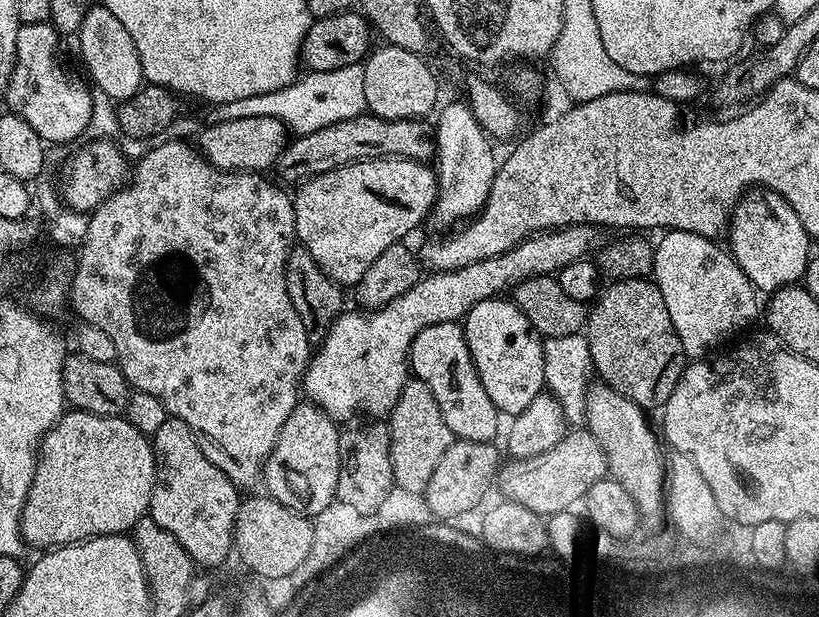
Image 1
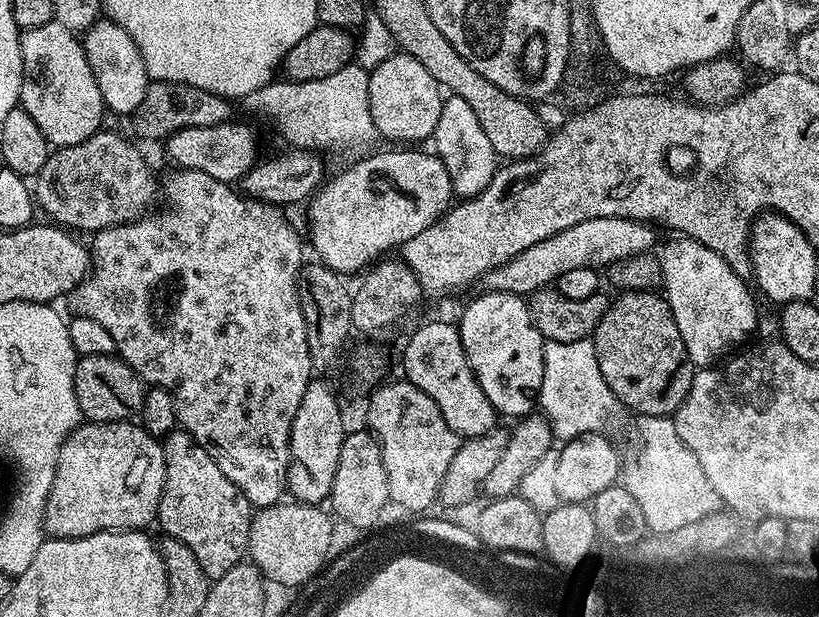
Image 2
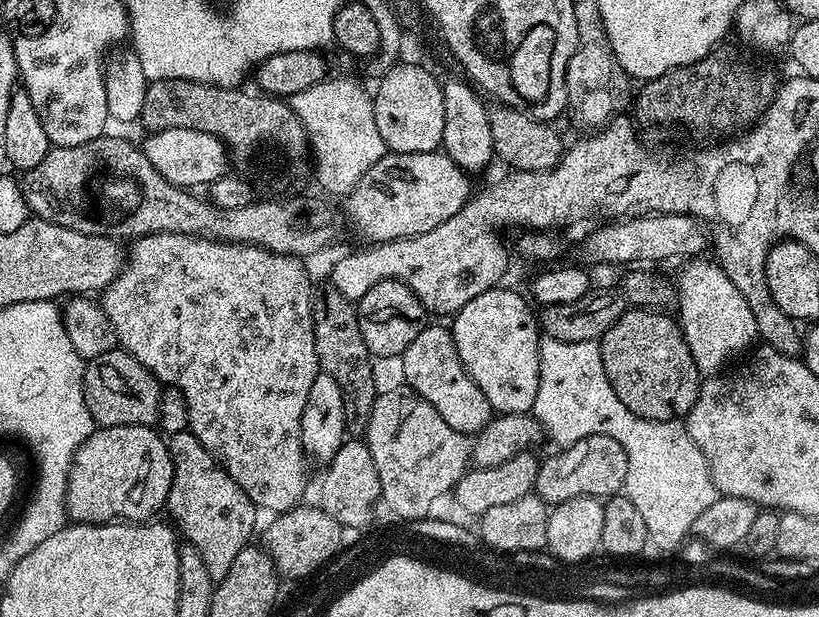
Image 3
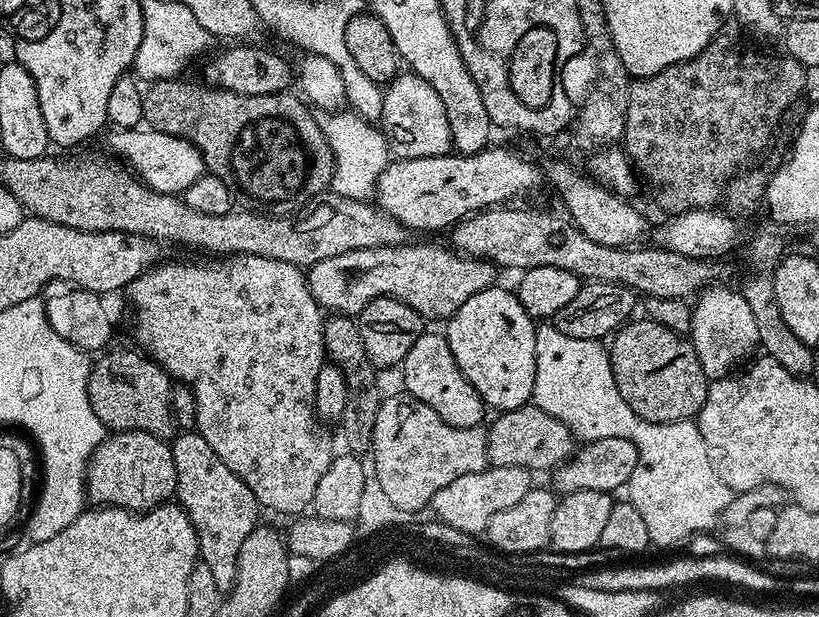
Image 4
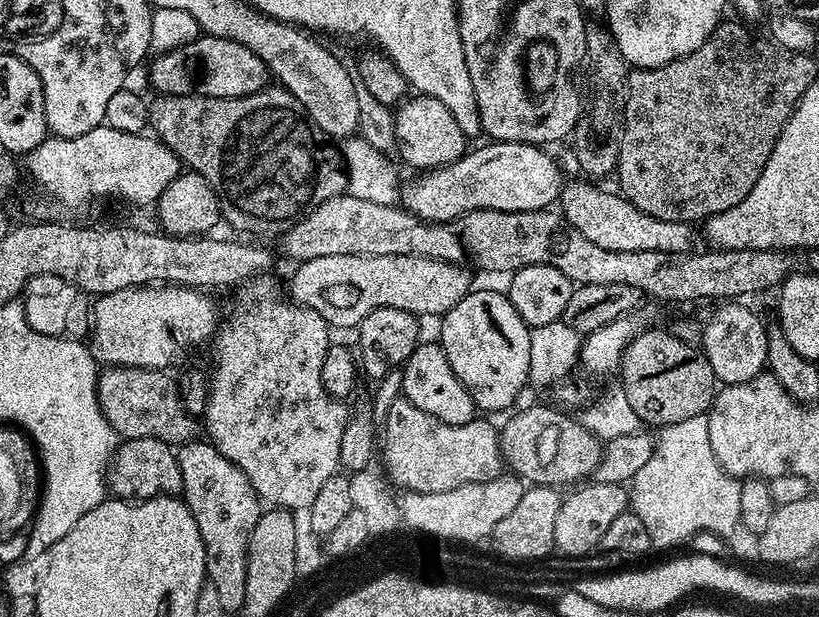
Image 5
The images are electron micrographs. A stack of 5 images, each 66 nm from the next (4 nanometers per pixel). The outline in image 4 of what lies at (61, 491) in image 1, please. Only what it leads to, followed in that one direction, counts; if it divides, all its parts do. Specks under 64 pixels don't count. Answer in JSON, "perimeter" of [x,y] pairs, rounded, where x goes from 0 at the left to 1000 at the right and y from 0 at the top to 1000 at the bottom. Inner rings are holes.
{"perimeter":[[[137,700],[126,713],[107,746],[105,804],[114,818],[153,823],[156,830],[183,830],[195,817],[204,817],[215,801],[215,763],[210,728],[197,708],[177,700]]]}

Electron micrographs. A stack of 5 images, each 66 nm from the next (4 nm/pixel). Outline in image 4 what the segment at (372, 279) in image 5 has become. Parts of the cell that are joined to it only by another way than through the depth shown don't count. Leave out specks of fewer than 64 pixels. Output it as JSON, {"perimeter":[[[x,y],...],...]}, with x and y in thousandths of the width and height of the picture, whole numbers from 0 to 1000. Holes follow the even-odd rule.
{"perimeter":[[[503,394],[408,412],[408,418],[398,418],[375,436],[376,468],[392,501],[405,509],[435,515],[452,489],[464,480],[479,480],[496,489],[519,520],[542,522],[569,483],[579,483],[579,476],[602,465],[601,452],[608,441],[598,423],[582,421],[537,395]]]}

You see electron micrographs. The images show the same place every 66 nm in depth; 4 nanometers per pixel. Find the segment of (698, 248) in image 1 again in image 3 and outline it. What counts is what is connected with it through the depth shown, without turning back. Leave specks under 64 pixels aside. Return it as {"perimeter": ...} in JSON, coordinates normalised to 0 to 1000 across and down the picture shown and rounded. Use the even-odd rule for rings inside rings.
{"perimeter":[[[845,418],[825,449],[828,524],[842,564],[844,579],[856,608],[878,605],[884,587],[908,569],[924,549],[921,509],[911,491],[911,483],[897,468],[879,429],[861,418]]]}

